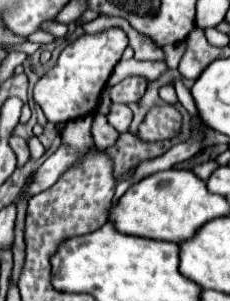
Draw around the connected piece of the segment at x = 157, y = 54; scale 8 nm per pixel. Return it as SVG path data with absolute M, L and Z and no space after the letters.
M113 20L111 28L121 28L127 38L129 46L135 50L135 60L163 60L163 50L147 36L141 36L137 30L133 30L125 20Z

